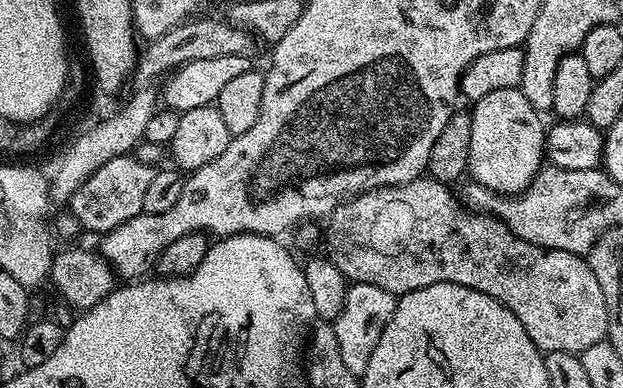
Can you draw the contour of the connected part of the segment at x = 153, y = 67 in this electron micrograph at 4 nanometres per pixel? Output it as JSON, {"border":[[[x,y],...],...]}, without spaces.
{"border":[[[189,18],[183,24],[174,26],[174,30],[166,30],[166,34],[143,45],[134,69],[134,80],[137,85],[151,85],[173,70],[181,68],[186,62],[198,62],[201,58],[255,57],[256,47],[258,47],[255,36],[248,35],[241,28],[234,27],[222,18],[220,20],[200,19]]]}

